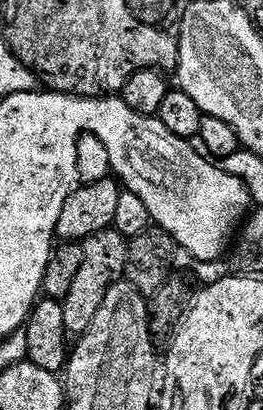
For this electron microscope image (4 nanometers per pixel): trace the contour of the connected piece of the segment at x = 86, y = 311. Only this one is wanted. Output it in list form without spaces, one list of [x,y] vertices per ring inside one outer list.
[[[112,228],[103,232],[95,232],[95,236],[85,239],[83,245],[85,247],[83,265],[79,267],[79,273],[75,275],[75,280],[71,284],[71,292],[67,292],[67,296],[61,302],[63,320],[71,336],[89,333],[91,320],[95,320],[99,308],[103,308],[103,300],[107,292],[114,284],[122,281],[129,251],[129,239]]]

